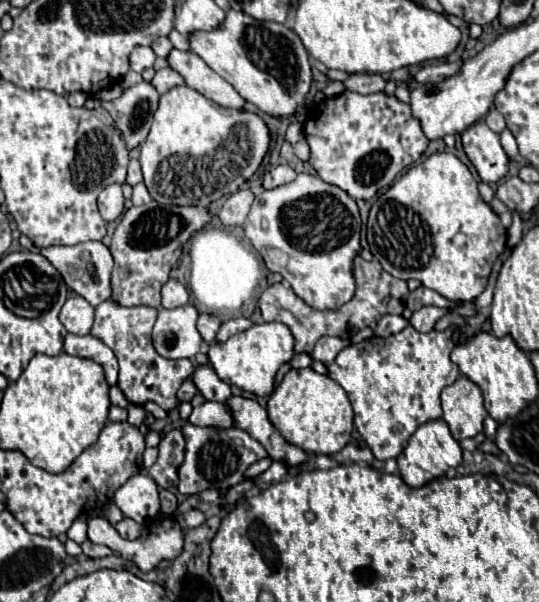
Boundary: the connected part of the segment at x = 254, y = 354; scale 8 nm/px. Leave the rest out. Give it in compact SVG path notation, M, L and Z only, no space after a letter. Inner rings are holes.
M279 322L261 323L253 325L251 329L237 333L229 337L225 343L213 341L207 351L207 359L221 381L225 381L231 387L237 387L241 391L253 393L257 397L271 395L275 387L275 373L277 369L291 361L293 357L293 339L291 331Z

